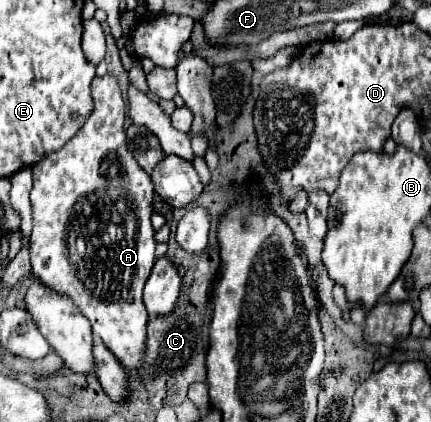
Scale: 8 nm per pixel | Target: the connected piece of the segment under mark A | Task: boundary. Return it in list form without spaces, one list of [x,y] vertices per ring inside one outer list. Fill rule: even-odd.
[[[104,74],[104,76],[94,76],[92,80],[92,98],[94,98],[94,112],[90,116],[90,120],[84,124],[84,128],[70,138],[60,150],[48,154],[42,162],[38,162],[38,166],[32,168],[34,172],[34,188],[30,194],[32,200],[32,222],[34,222],[34,230],[32,230],[32,238],[30,238],[30,262],[32,262],[32,274],[42,280],[46,286],[50,286],[52,290],[56,290],[58,294],[66,294],[76,306],[78,310],[88,318],[92,332],[98,334],[102,338],[102,342],[106,344],[106,348],[118,358],[118,362],[130,370],[130,372],[138,372],[142,366],[142,354],[146,350],[146,324],[148,324],[148,314],[146,314],[146,306],[142,302],[142,288],[152,272],[154,266],[154,248],[156,248],[156,240],[154,240],[154,228],[150,224],[150,216],[152,216],[152,200],[154,200],[154,184],[150,182],[150,174],[146,174],[142,168],[138,168],[138,162],[134,162],[134,156],[130,154],[128,146],[126,146],[126,130],[124,130],[124,122],[126,122],[126,100],[122,98],[122,90],[118,86],[118,80],[112,74]]]

